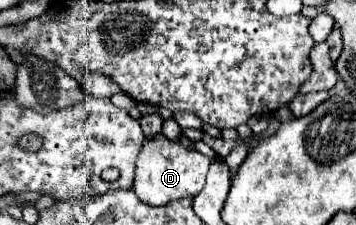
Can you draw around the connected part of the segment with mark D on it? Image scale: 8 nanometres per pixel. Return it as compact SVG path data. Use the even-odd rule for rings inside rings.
M163 133L147 137L137 157L137 173L133 191L149 205L167 205L183 197L195 197L203 185L209 169L209 157L197 153L193 147L185 147L181 141L171 141Z

